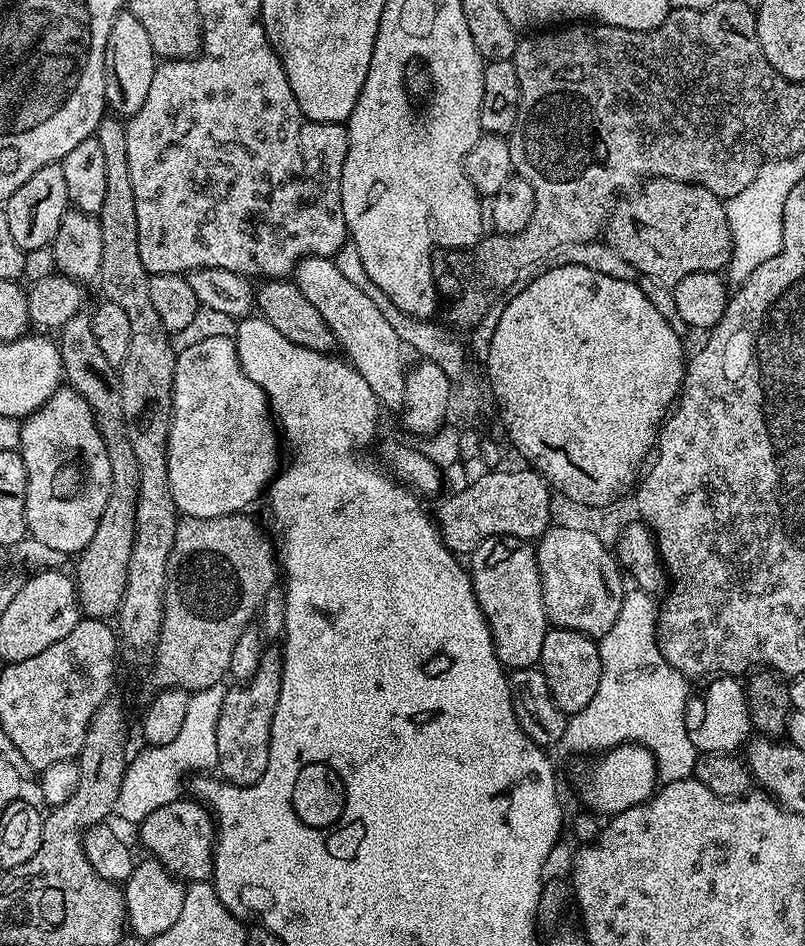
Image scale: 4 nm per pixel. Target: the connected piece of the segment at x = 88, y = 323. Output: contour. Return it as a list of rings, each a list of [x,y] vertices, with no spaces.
[[[81,310],[74,314],[60,329],[58,329],[58,343],[60,345],[60,357],[67,383],[76,389],[76,392],[92,408],[96,419],[96,429],[104,439],[104,454],[106,457],[107,471],[112,474],[112,489],[110,498],[106,498],[106,510],[102,510],[102,518],[98,522],[98,530],[94,530],[94,538],[79,553],[74,571],[76,581],[76,597],[80,603],[81,613],[85,617],[102,620],[112,618],[120,611],[122,594],[126,590],[126,578],[130,566],[130,554],[136,537],[136,507],[138,506],[138,458],[134,458],[134,446],[130,446],[130,438],[126,430],[126,418],[122,414],[122,394],[120,393],[120,378],[117,369],[106,362],[106,354],[98,347],[98,341],[94,338],[94,326],[92,325],[92,312]]]

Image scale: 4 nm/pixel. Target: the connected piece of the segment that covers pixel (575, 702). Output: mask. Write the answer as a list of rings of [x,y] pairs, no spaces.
[[[549,627],[546,638],[542,638],[542,654],[538,665],[550,686],[554,702],[558,702],[565,714],[581,712],[594,698],[598,682],[602,678],[602,658],[600,645],[585,632],[575,632],[569,628]]]

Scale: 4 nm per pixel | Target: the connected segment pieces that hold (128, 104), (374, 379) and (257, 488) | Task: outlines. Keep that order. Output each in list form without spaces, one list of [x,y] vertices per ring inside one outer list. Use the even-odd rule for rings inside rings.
[[[122,10],[110,26],[110,38],[106,38],[104,103],[107,111],[120,118],[130,118],[140,110],[142,102],[146,102],[146,94],[150,92],[150,82],[154,82],[157,63],[156,51],[154,46],[150,46],[150,38],[142,22],[134,18],[131,10]]]
[[[308,256],[296,267],[294,282],[298,290],[306,294],[306,302],[310,302],[310,306],[322,314],[322,322],[330,326],[337,345],[341,349],[344,347],[343,355],[348,363],[358,370],[358,374],[362,374],[362,378],[366,378],[370,390],[374,390],[381,405],[385,409],[403,409],[406,367],[404,356],[400,353],[402,345],[381,311],[338,270],[335,259]]]
[[[233,337],[206,338],[206,342],[198,342],[178,353],[174,366],[174,382],[172,383],[172,421],[168,430],[168,477],[170,478],[170,494],[176,503],[177,513],[194,518],[218,518],[219,516],[235,516],[248,510],[248,507],[259,496],[261,499],[265,495],[266,489],[277,475],[276,440],[278,444],[278,436],[274,431],[274,420],[268,406],[268,395],[260,389],[258,382],[254,382],[242,370]]]

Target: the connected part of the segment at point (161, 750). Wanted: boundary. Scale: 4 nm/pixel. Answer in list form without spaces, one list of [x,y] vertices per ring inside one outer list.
[[[223,683],[210,686],[206,690],[198,690],[190,695],[190,710],[186,710],[186,722],[182,725],[181,732],[175,736],[174,742],[166,742],[166,746],[141,747],[141,752],[134,755],[128,761],[128,767],[124,769],[124,777],[122,778],[122,786],[120,793],[116,799],[114,809],[115,815],[121,816],[126,823],[132,826],[139,826],[143,820],[150,814],[154,814],[154,810],[158,810],[158,806],[166,806],[170,802],[181,799],[182,792],[180,787],[184,784],[184,775],[188,771],[192,774],[204,774],[209,770],[215,769],[218,765],[218,714],[222,714],[222,702],[224,701],[224,693],[226,691]]]

